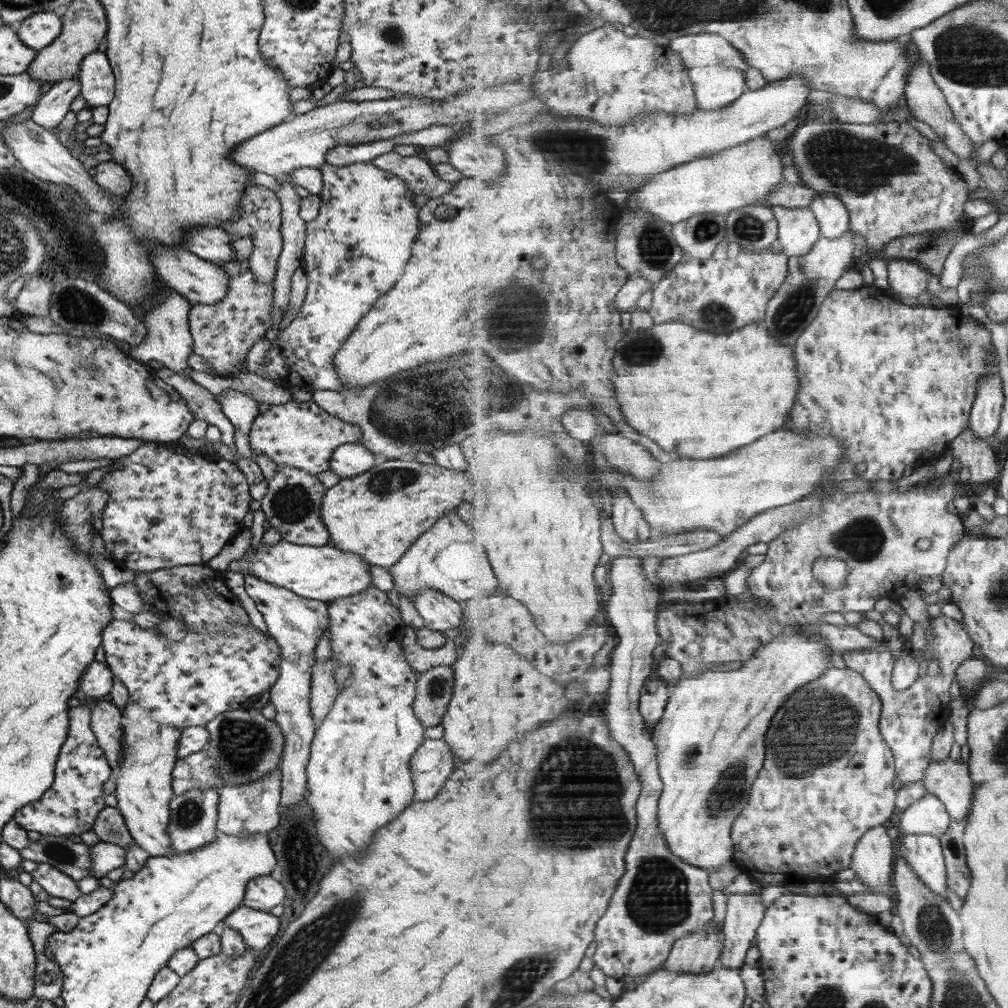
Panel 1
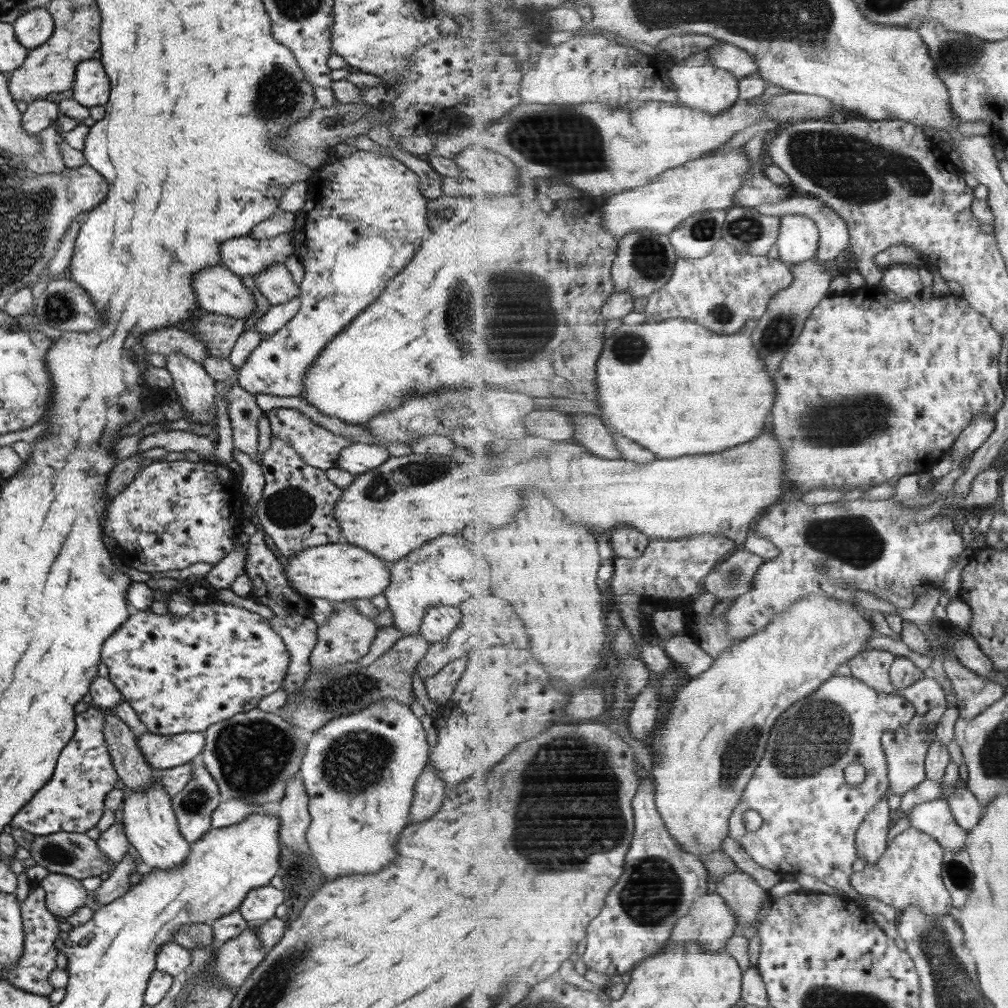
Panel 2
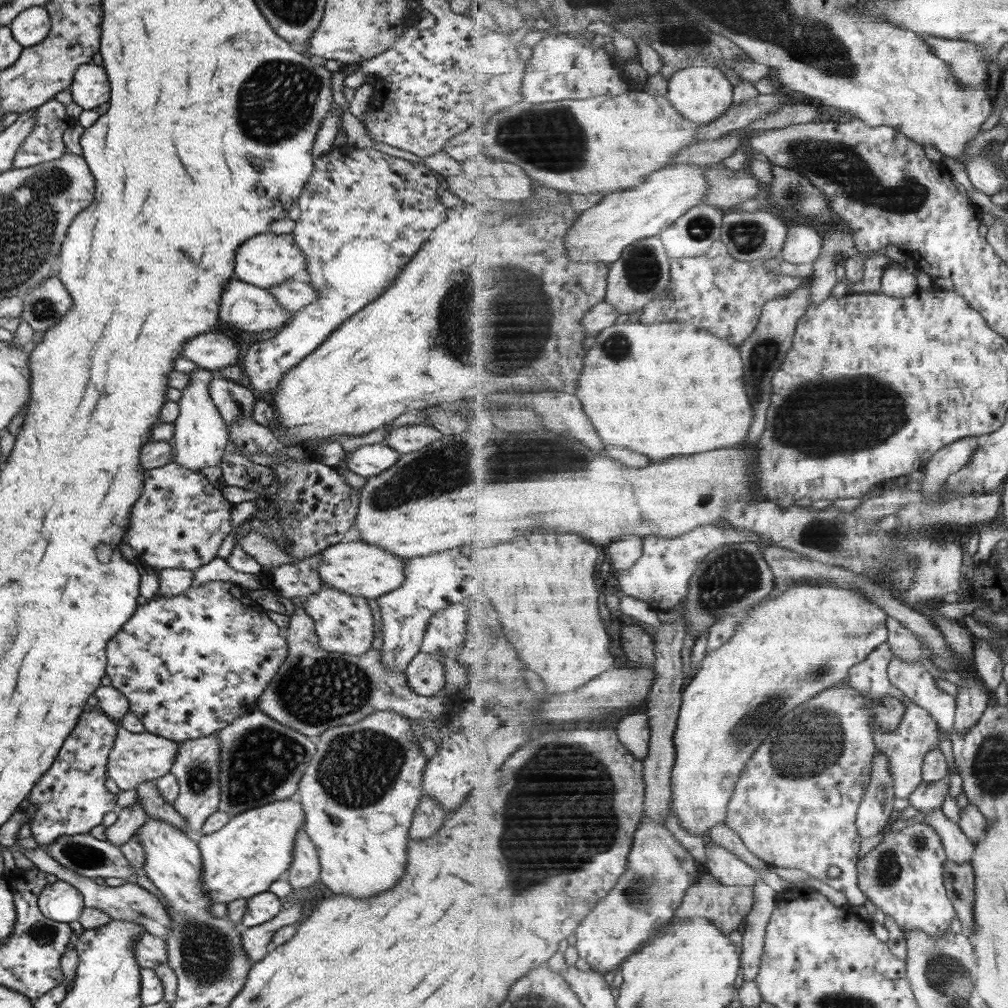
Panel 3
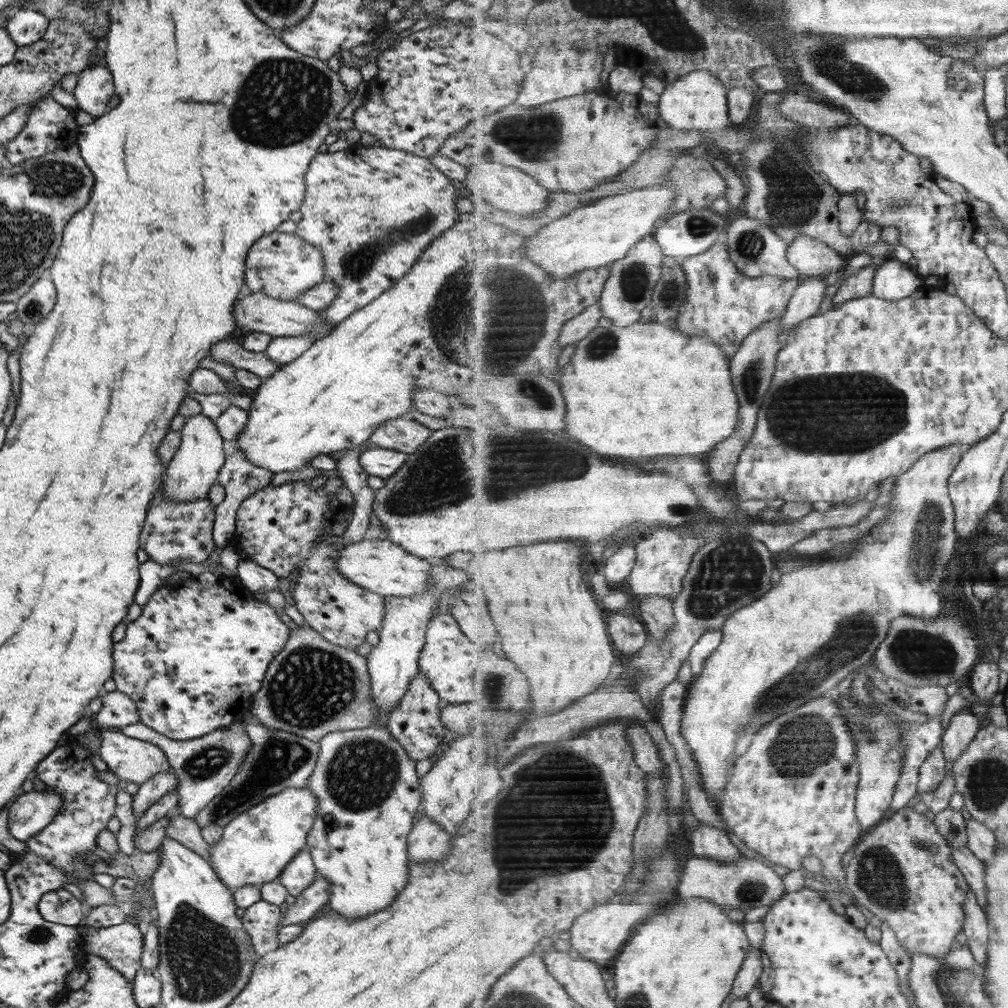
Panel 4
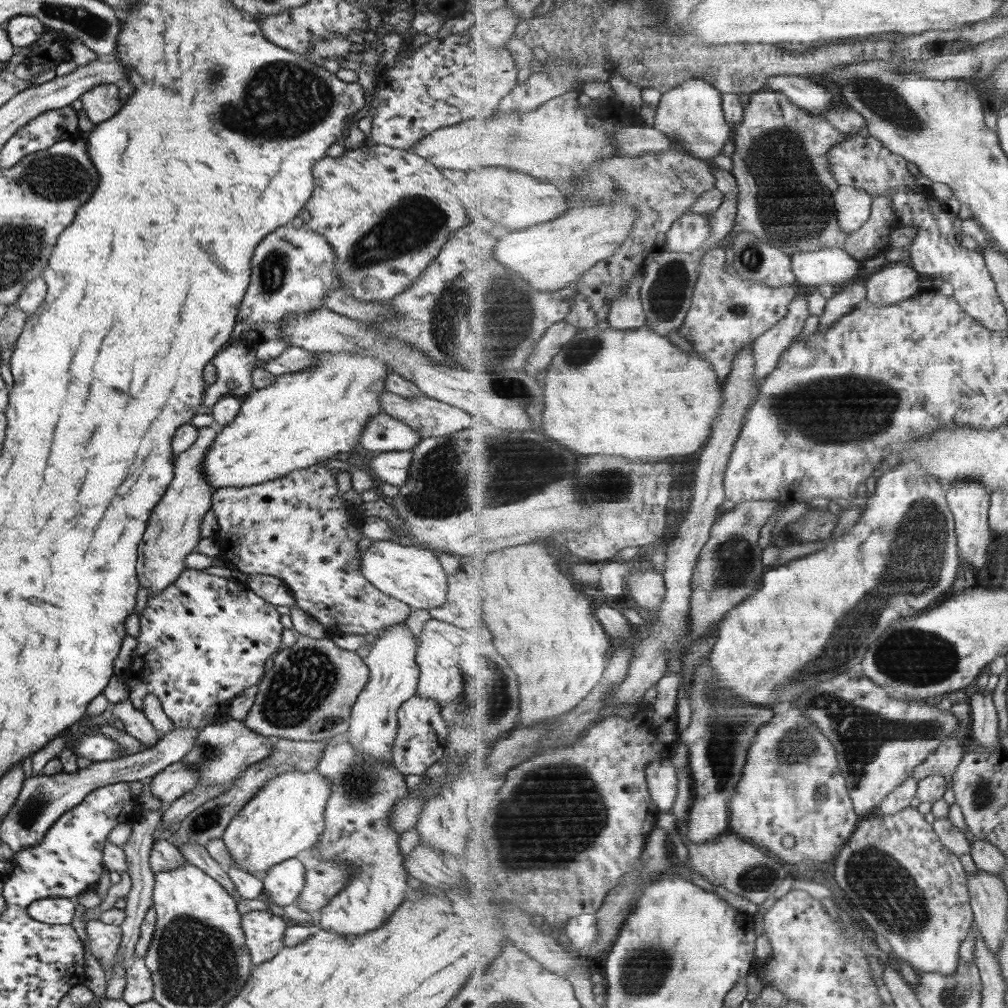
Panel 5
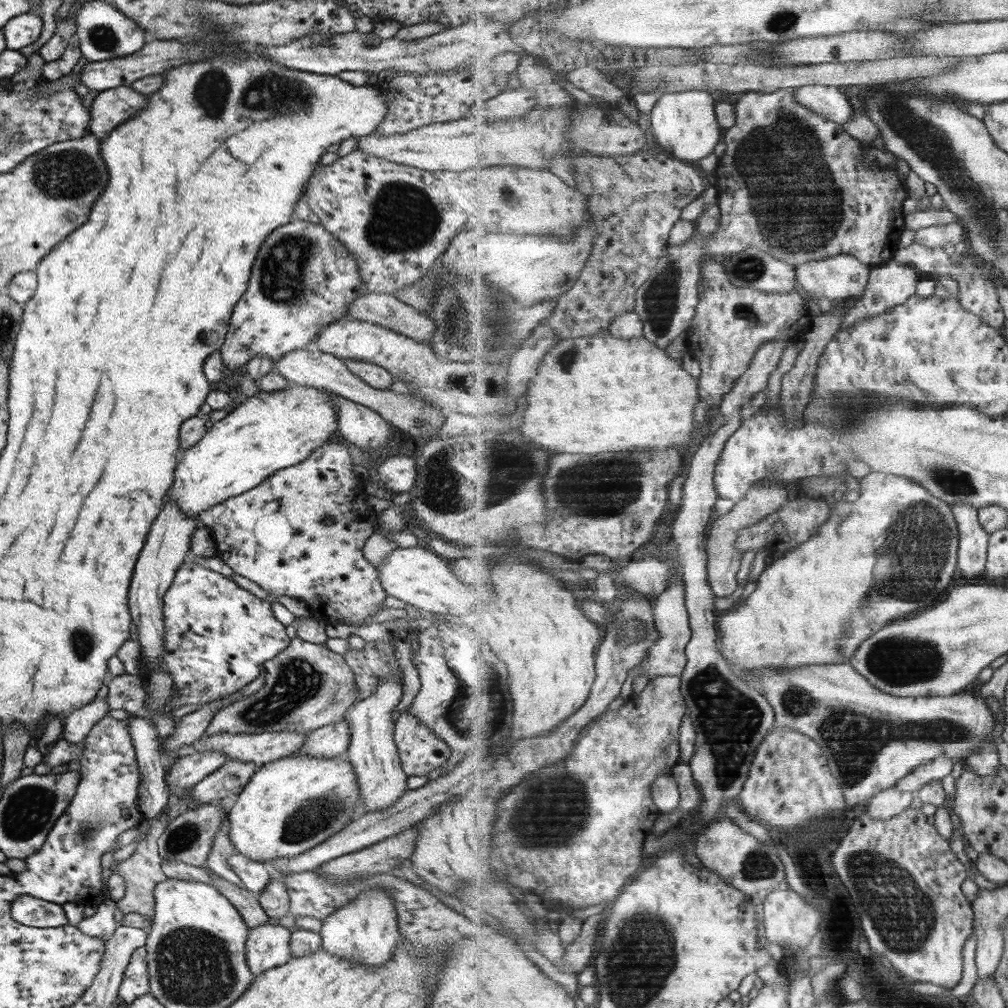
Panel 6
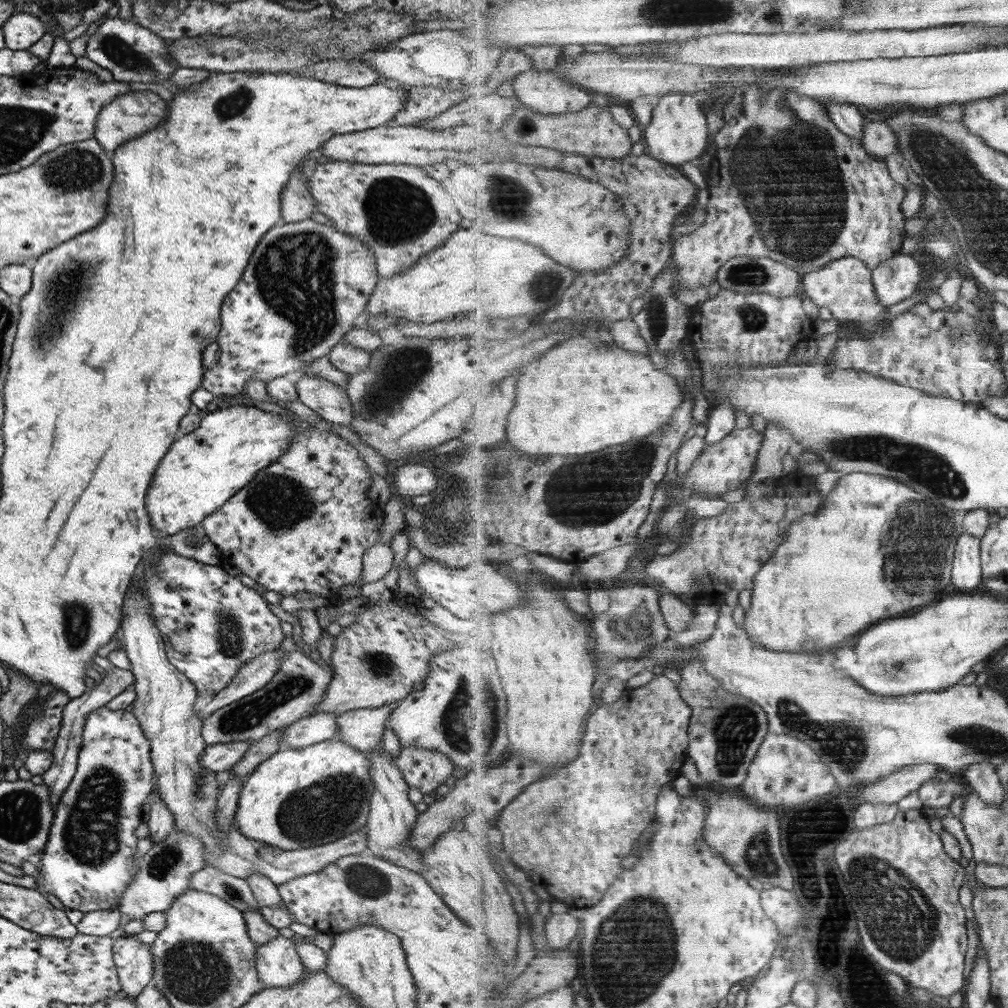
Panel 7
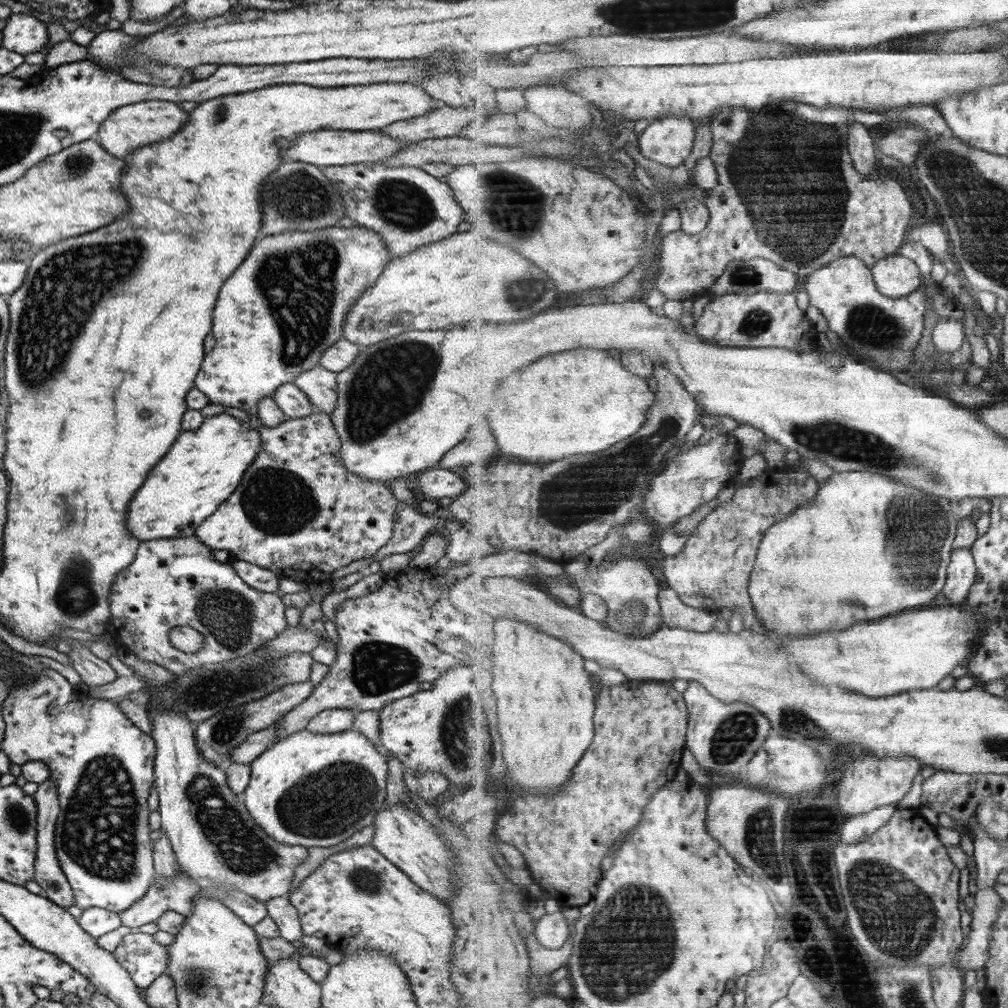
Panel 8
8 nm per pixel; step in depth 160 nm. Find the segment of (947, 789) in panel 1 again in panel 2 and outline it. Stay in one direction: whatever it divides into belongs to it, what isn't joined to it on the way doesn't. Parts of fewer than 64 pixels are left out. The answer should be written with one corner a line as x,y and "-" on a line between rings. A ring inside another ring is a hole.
959,779
956,782
956,789
948,796
948,803
955,820
966,831
973,830
980,823
983,806
967,786
967,781

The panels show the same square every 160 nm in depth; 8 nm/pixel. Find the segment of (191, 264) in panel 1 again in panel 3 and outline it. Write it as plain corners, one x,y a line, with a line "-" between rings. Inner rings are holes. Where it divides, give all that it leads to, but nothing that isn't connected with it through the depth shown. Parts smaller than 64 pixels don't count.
237,278
229,279
220,294
218,318
239,328
239,330
261,333
262,330
281,328
294,312
285,310
270,294
262,289

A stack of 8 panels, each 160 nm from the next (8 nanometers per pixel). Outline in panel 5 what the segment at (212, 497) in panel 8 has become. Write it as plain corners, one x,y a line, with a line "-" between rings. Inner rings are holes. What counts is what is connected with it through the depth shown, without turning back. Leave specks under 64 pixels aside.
343,351
340,353
332,352
316,352
314,363
303,370
287,373
275,378
267,387
253,389
247,398
241,402
237,416
229,424
225,424
223,428
219,428
214,441
210,444
209,451
201,458
201,472
205,474
205,480
211,488
211,492
217,492
219,488
243,488
262,484
263,482
276,480
278,477
284,476
289,472
311,467
319,461
325,461
332,457
343,457
350,453
351,448
358,444
358,440
365,423
374,415
381,411
379,404
380,394
386,391
384,378
390,373
390,368
382,363
382,360
375,355
362,355
361,353

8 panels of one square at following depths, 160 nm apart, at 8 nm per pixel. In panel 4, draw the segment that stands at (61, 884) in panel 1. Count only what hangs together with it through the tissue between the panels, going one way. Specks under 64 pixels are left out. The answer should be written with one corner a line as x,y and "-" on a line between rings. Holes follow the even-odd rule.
61,888
42,894
37,903
37,910
43,920
75,927
83,916
82,904
75,899
75,896

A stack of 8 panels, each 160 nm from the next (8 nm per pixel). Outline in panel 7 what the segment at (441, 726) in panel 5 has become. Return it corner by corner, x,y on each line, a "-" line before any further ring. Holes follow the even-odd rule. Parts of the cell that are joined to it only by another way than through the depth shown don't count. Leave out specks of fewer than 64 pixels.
413,745
400,746
394,763
408,786
418,788
422,794
435,791
455,770
451,760
440,752

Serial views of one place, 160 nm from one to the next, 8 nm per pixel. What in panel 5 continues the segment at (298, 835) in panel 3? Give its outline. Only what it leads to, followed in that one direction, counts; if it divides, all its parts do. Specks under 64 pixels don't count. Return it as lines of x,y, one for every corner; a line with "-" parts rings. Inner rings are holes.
291,857
268,868
262,877
262,890
260,899
269,897
269,901
277,906
293,904
304,885
305,869
296,857

